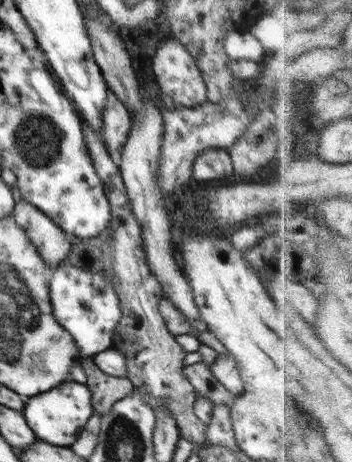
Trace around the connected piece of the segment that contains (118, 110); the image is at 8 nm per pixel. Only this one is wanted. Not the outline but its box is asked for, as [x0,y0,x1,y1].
[101,89,131,156]

